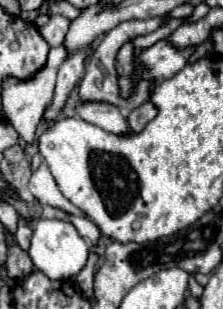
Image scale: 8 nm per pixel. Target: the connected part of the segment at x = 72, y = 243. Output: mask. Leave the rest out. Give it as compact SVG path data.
M41 217L33 229L29 257L33 259L33 265L43 271L53 281L67 281L75 277L87 263L89 257L89 245L87 241L77 233L77 229L69 221L61 219L45 219Z

